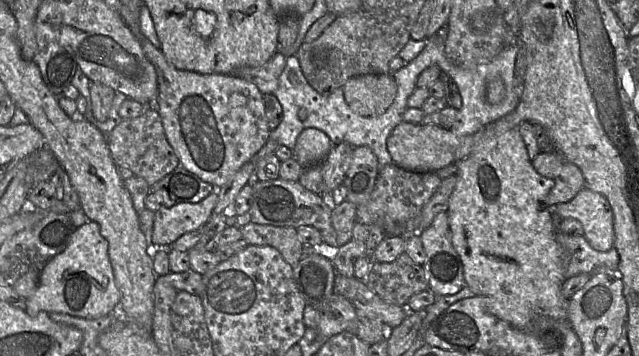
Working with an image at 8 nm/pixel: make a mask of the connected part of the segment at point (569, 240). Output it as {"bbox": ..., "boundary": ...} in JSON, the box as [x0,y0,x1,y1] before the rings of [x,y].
{"bbox":[552,213,619,280],"boundary":[[[552,213],[552,217],[555,237],[560,247],[564,280],[579,274],[592,273],[597,267],[607,267],[617,273],[619,254],[614,247],[605,252],[597,251],[591,247],[584,236],[561,233],[557,228],[557,221],[560,218],[556,213]]]}

